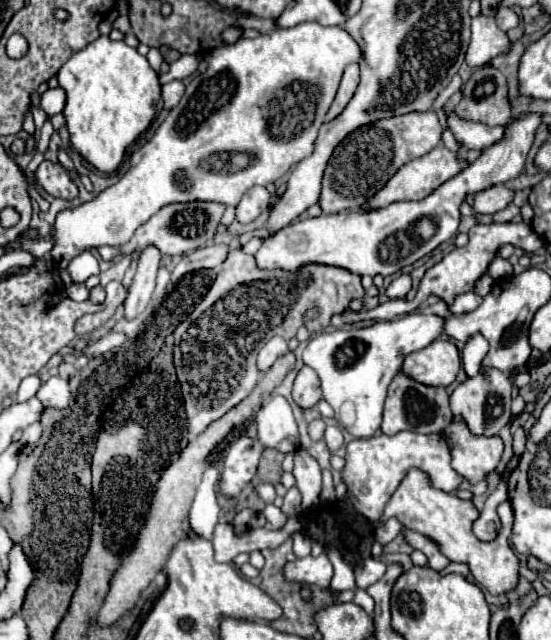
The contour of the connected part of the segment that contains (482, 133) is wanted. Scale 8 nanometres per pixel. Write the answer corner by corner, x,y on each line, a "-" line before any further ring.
454,111
448,113
448,129
452,131
452,135
460,147
478,149
478,151
500,141
504,135
504,127
488,127
482,123
466,121
466,119
458,117

